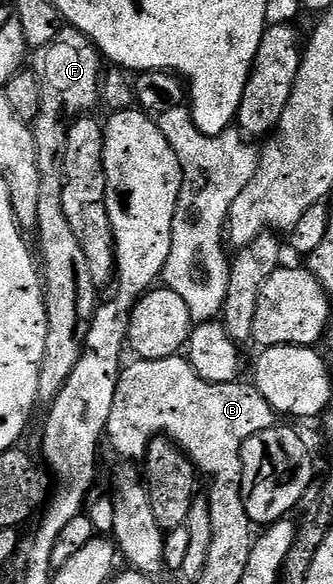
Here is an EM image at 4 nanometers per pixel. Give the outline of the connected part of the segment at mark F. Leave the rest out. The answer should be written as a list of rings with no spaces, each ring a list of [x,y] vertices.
[[[63,27],[56,35],[56,39],[52,39],[52,43],[48,43],[44,47],[33,50],[32,53],[32,71],[38,77],[38,82],[42,88],[42,98],[40,99],[40,111],[37,119],[32,122],[34,130],[34,138],[36,139],[36,151],[38,152],[38,166],[40,167],[40,204],[38,204],[38,228],[36,236],[38,236],[38,245],[42,248],[42,257],[40,253],[40,276],[44,282],[44,292],[46,294],[46,314],[48,315],[48,339],[44,343],[44,359],[40,363],[40,383],[38,384],[38,400],[42,403],[53,402],[54,396],[60,392],[62,385],[68,379],[68,375],[72,375],[72,371],[76,367],[76,363],[82,358],[82,350],[88,331],[90,330],[90,321],[94,317],[96,308],[96,300],[94,301],[94,292],[96,286],[92,279],[92,271],[88,271],[88,259],[84,259],[84,247],[80,247],[80,243],[76,239],[76,231],[72,231],[72,227],[68,224],[68,215],[64,215],[64,203],[62,202],[62,154],[66,151],[66,130],[68,123],[76,117],[89,114],[94,108],[100,105],[100,90],[102,88],[102,80],[104,74],[104,61],[98,51],[98,46],[94,44],[90,38],[85,37],[80,30],[73,27]]]

